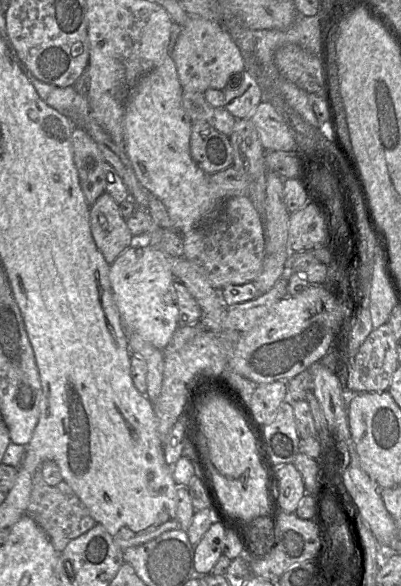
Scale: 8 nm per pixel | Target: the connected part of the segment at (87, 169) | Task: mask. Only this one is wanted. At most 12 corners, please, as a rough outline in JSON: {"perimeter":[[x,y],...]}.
{"perimeter":[[83,129],[71,137],[79,183],[92,206],[105,191],[107,162]]}

